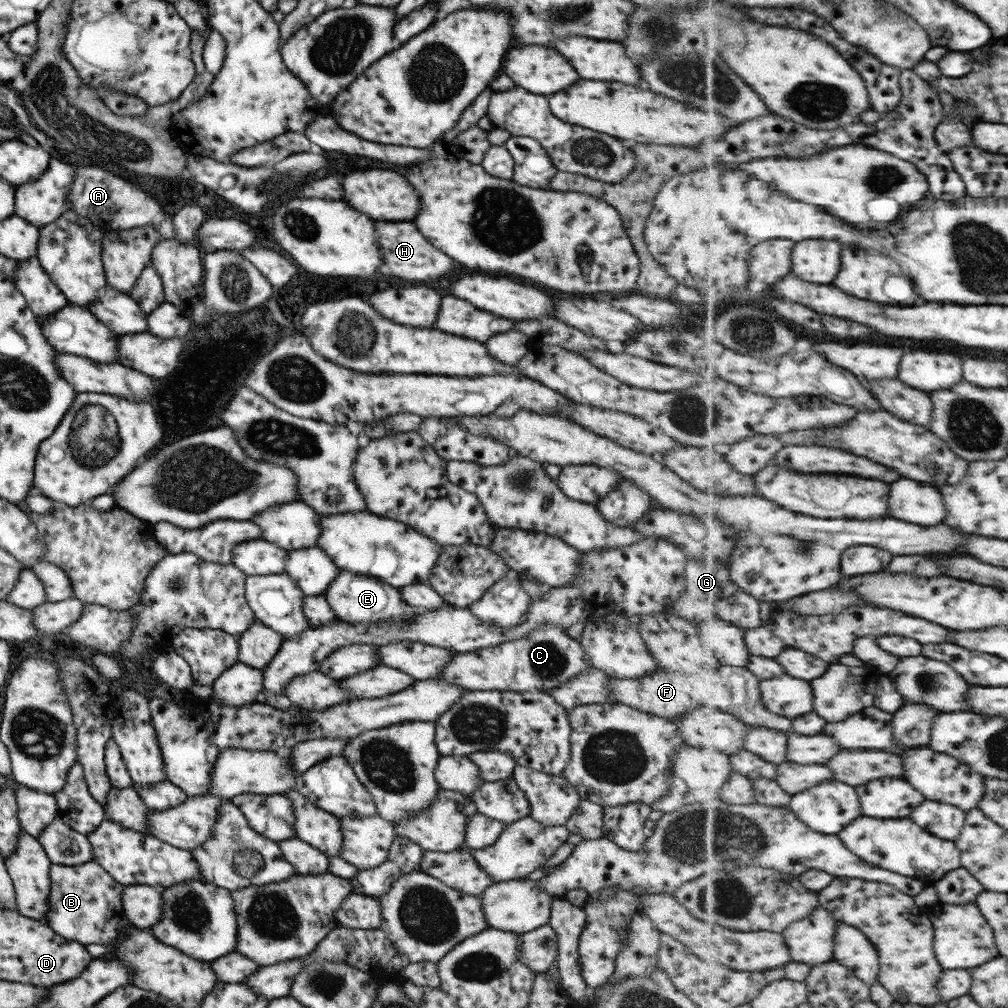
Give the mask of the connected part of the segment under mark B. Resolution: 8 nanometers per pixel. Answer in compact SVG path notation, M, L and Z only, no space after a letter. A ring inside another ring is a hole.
M87 861L83 864L60 865L51 863L48 870L49 898L47 898L47 911L44 914L44 920L41 920L53 932L56 932L61 938L73 940L79 944L102 944L109 948L115 944L124 935L126 926L131 925L125 918L121 909L121 892L123 885L113 880L103 868L95 861Z

